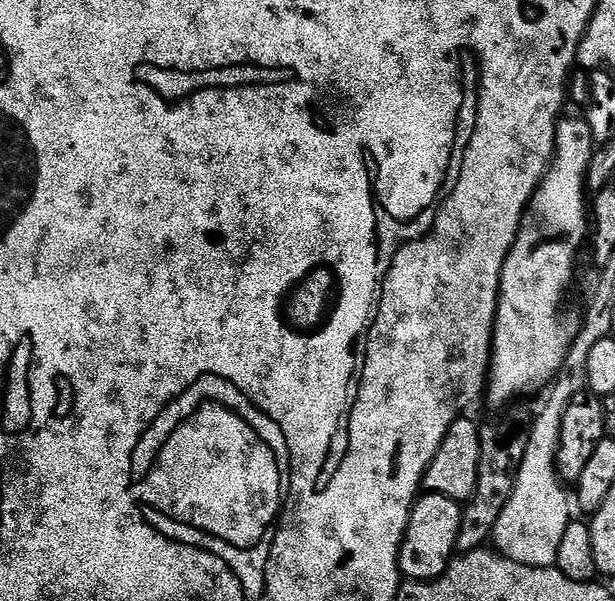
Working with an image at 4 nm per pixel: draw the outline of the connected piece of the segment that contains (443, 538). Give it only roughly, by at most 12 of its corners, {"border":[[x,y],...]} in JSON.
{"border":[[420,494],[399,550],[402,578],[440,579],[463,507]]}

